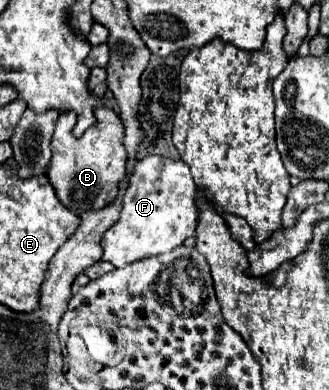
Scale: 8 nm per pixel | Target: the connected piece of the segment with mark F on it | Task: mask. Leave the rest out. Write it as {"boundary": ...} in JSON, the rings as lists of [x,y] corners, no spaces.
{"boundary":[[[148,156],[148,158],[136,162],[134,174],[130,178],[130,186],[124,194],[122,216],[104,234],[104,240],[102,240],[104,254],[100,260],[106,260],[116,268],[124,268],[136,260],[170,252],[176,246],[180,246],[186,238],[194,236],[196,224],[198,224],[198,188],[192,180],[190,168],[186,164],[182,164],[180,160],[170,160],[170,158],[162,158],[162,156]]]}

